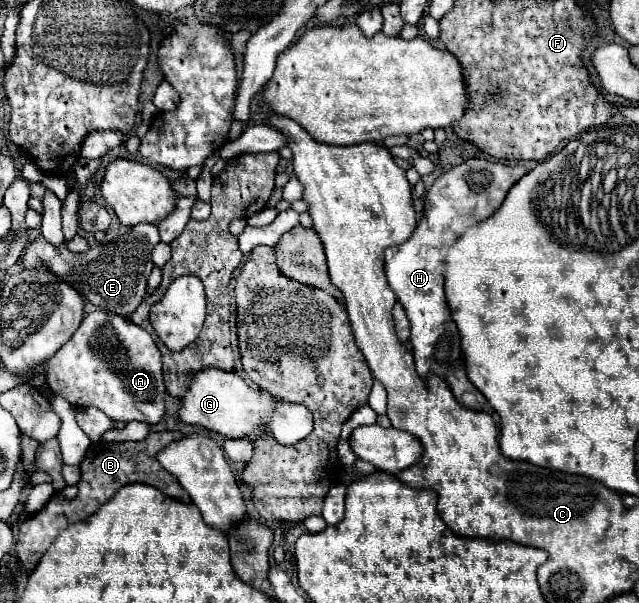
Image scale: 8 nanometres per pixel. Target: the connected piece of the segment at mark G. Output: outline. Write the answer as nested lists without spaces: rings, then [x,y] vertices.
[[[213,367],[201,371],[191,381],[191,387],[181,401],[179,419],[183,423],[201,425],[209,431],[221,433],[227,439],[243,439],[251,433],[271,433],[281,445],[293,445],[307,437],[313,429],[313,413],[307,407],[273,399],[271,393],[247,385],[237,373]]]

